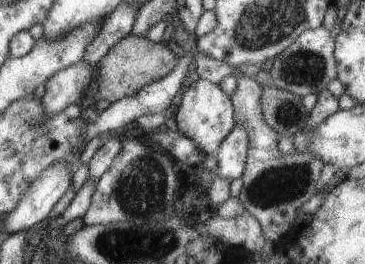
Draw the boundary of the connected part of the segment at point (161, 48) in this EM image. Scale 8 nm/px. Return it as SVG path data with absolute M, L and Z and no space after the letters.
M129 34L120 40L109 50L109 54L100 60L97 78L100 96L112 105L169 76L177 68L179 57L169 49L166 40L167 38L163 38L160 42L152 42L146 36L137 36L137 34Z

